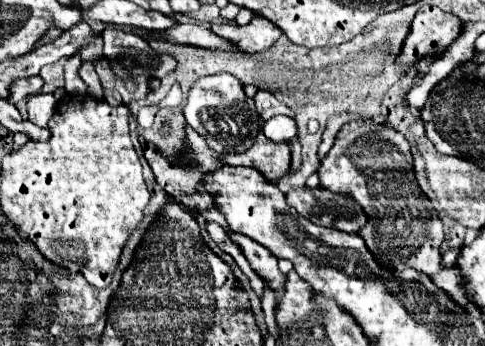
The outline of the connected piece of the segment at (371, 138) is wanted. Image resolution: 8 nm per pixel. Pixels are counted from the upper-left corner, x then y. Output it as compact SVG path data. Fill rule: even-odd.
M352 121L342 125L342 129L336 135L334 147L330 149L318 171L318 179L324 189L358 201L358 205L368 217L368 223L358 231L358 235L366 241L368 251L374 255L374 259L378 259L378 263L382 263L382 267L390 267L390 271L398 271L406 265L428 277L432 277L442 269L440 243L444 241L444 223L438 211L434 209L434 205L430 203L430 199L422 193L414 177L410 143L394 127L376 125L370 121Z

